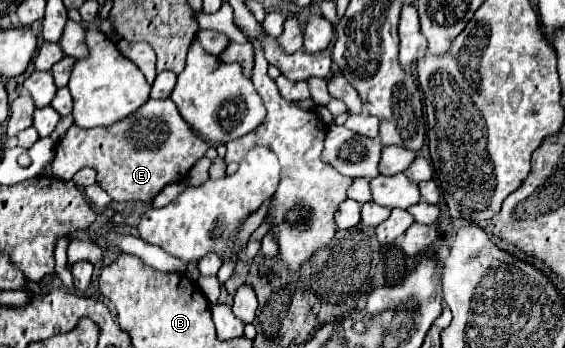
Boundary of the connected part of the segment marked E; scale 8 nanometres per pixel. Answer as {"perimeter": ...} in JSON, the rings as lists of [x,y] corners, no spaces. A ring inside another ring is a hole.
{"perimeter":[[[149,98],[137,112],[113,126],[85,130],[73,124],[57,144],[51,170],[55,178],[71,180],[75,170],[91,166],[97,172],[97,184],[115,202],[151,202],[169,182],[185,180],[191,166],[203,158],[207,148],[207,142],[193,132],[169,98]]]}

